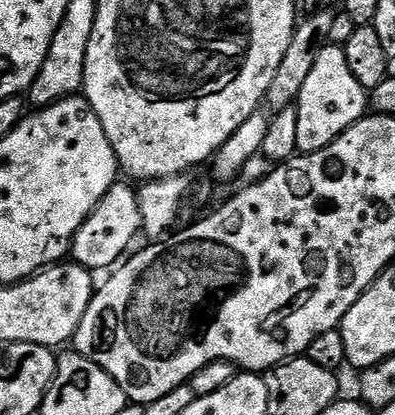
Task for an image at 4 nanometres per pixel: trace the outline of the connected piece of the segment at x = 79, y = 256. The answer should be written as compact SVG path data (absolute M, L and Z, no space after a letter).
M124 182L114 183L113 188L103 197L103 201L95 205L87 221L83 221L83 225L79 225L75 233L71 248L72 262L87 268L88 271L100 273L104 267L116 268L130 254L129 246L136 241L137 235L142 234L137 191L129 188L128 182Z

